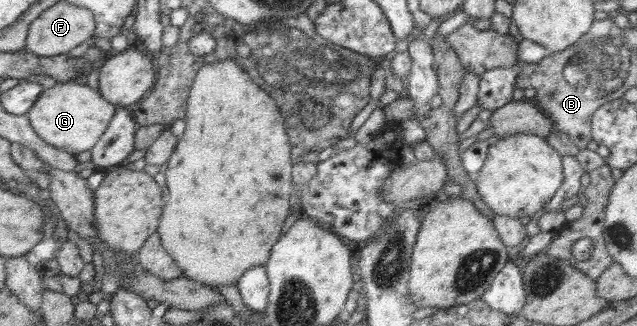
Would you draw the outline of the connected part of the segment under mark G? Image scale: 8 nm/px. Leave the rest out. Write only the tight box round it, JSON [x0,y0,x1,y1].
[27,81,118,155]

